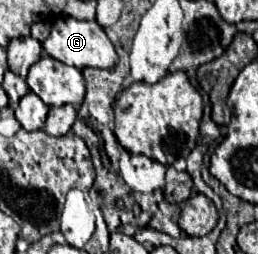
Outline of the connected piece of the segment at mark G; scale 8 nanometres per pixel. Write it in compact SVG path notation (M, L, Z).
M60 17L52 25L50 35L42 47L50 57L54 57L66 65L74 65L78 69L84 69L84 67L110 69L112 65L116 65L116 59L118 59L118 55L114 55L114 45L110 43L104 29L96 21L78 21L74 17Z

